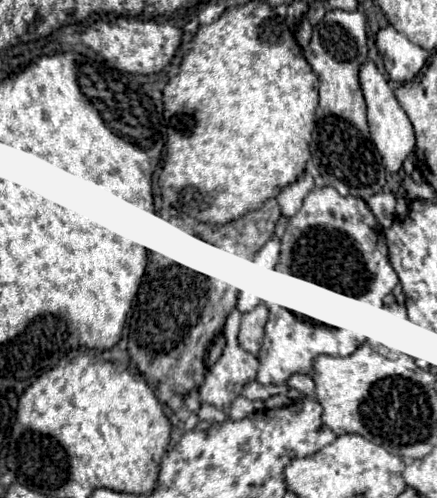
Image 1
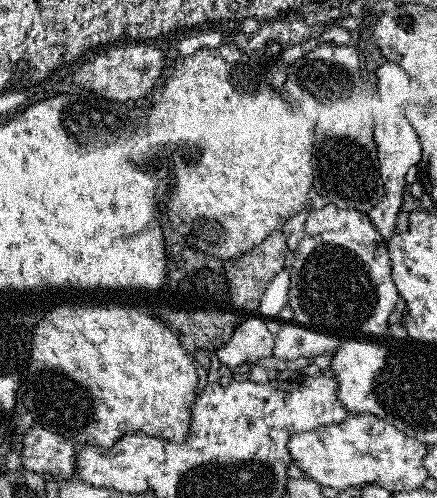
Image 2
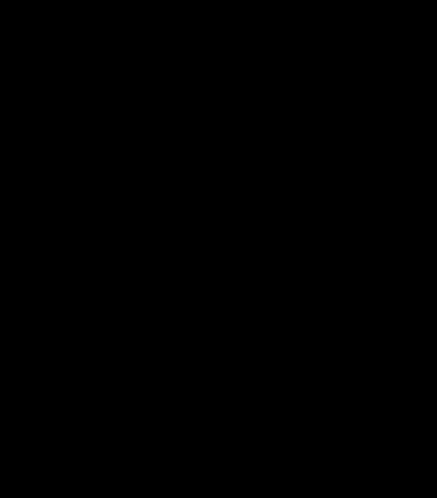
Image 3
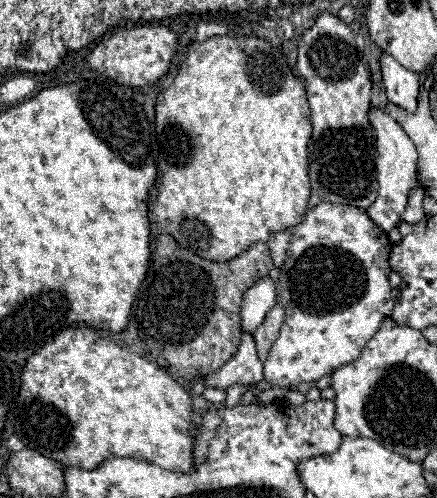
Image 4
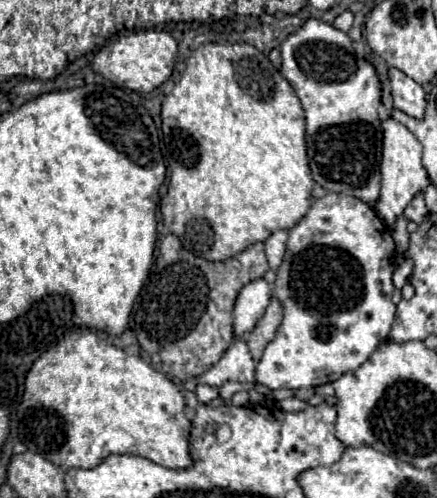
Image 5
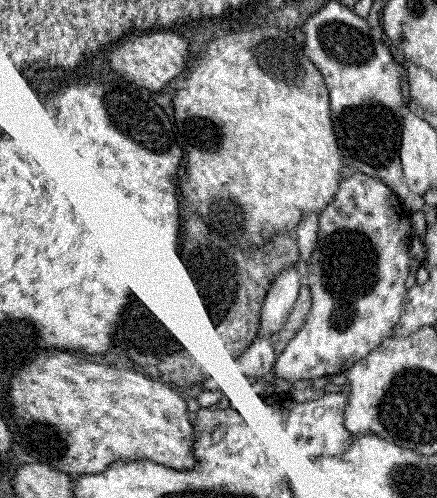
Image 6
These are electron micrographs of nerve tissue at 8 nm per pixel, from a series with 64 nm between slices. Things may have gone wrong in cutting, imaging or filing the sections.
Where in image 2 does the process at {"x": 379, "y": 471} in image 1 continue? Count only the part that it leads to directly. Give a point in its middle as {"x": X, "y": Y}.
{"x": 365, "y": 450}

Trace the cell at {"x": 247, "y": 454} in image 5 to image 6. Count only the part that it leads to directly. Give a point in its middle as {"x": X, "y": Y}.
{"x": 244, "y": 463}

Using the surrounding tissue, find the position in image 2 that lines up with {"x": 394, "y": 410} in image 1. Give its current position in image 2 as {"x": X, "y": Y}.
{"x": 410, "y": 381}

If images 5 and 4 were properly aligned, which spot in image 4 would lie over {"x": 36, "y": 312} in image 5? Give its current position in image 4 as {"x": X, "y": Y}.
{"x": 30, "y": 311}

